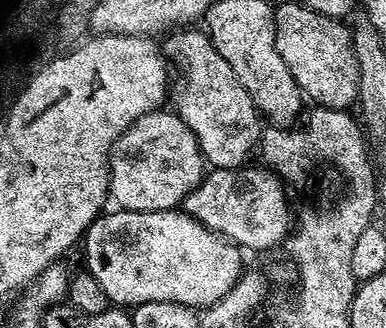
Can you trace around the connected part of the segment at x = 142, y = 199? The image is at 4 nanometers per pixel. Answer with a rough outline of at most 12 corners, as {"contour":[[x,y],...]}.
{"contour":[[178,111],[136,117],[111,146],[109,192],[175,210],[205,175]]}

